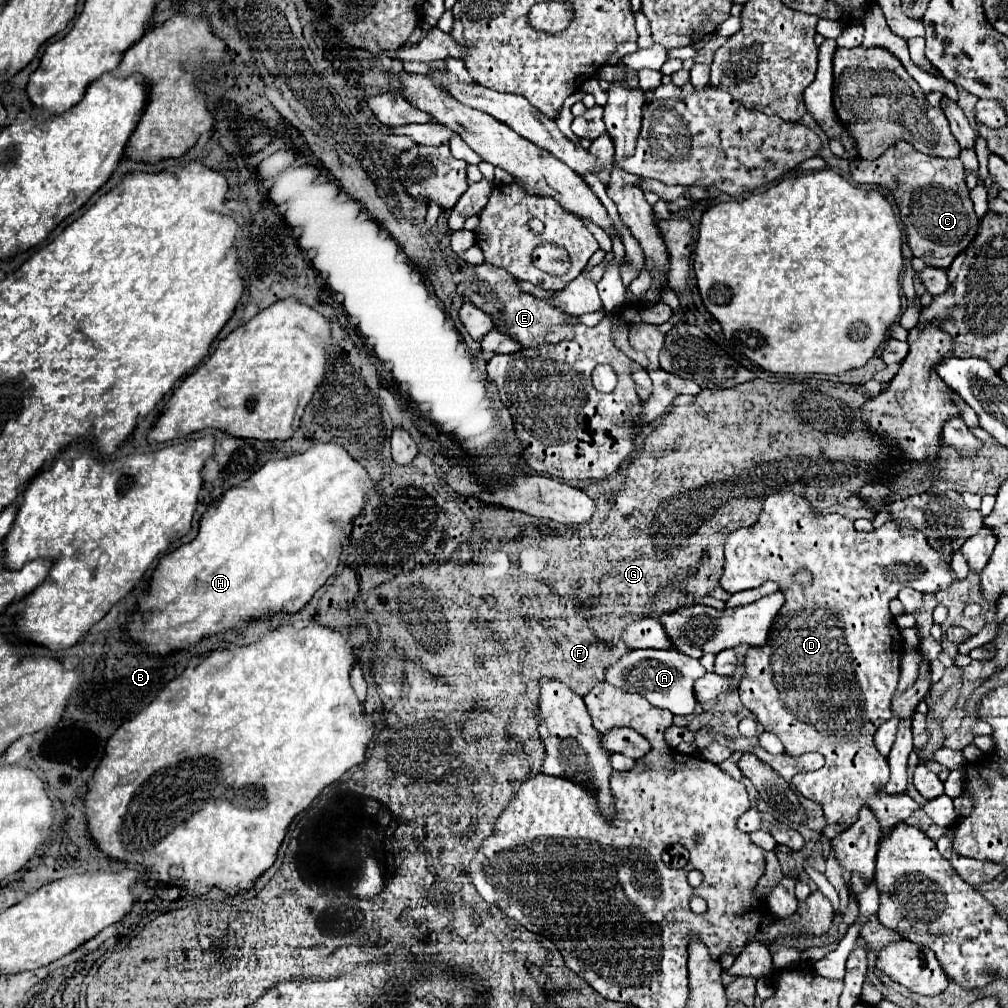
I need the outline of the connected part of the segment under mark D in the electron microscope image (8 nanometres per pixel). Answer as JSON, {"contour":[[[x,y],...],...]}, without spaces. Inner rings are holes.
{"contour":[[[783,491],[765,499],[755,525],[743,527],[727,537],[725,571],[719,585],[727,593],[737,593],[759,587],[767,579],[779,583],[785,603],[773,619],[767,643],[763,647],[749,647],[745,655],[745,673],[739,683],[741,703],[755,715],[765,731],[775,733],[783,741],[787,755],[799,757],[809,751],[825,755],[825,767],[798,773],[792,782],[803,797],[823,807],[827,825],[851,827],[859,819],[859,811],[869,807],[881,825],[881,837],[887,837],[897,823],[919,809],[909,795],[887,795],[883,791],[889,781],[889,765],[873,745],[875,731],[893,715],[891,697],[899,683],[899,659],[903,655],[903,639],[891,620],[895,618],[889,603],[903,587],[913,587],[923,593],[947,589],[953,581],[953,569],[927,545],[921,533],[905,537],[897,533],[897,525],[891,521],[871,533],[859,533],[843,515],[817,513],[805,497]],[[797,571],[809,571],[813,577],[811,583],[795,583],[793,575]]]}

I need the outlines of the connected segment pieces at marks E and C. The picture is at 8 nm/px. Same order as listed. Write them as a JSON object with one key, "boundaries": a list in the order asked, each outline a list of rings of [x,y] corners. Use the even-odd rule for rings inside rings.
{"boundaries":[[[[481,263],[481,265],[461,265],[459,273],[463,275],[463,279],[457,283],[457,293],[463,295],[463,299],[473,303],[477,309],[485,311],[493,319],[495,329],[507,333],[523,349],[545,343],[571,341],[575,337],[575,329],[565,311],[561,311],[549,299],[537,299],[531,293],[521,291],[519,281],[505,269],[495,267],[491,263]]],[[[901,141],[875,161],[851,159],[849,165],[857,185],[871,183],[891,191],[907,233],[907,245],[913,251],[913,257],[921,259],[925,265],[947,269],[973,241],[979,229],[979,219],[973,211],[969,189],[965,185],[965,169],[959,159],[927,157]]]]}

